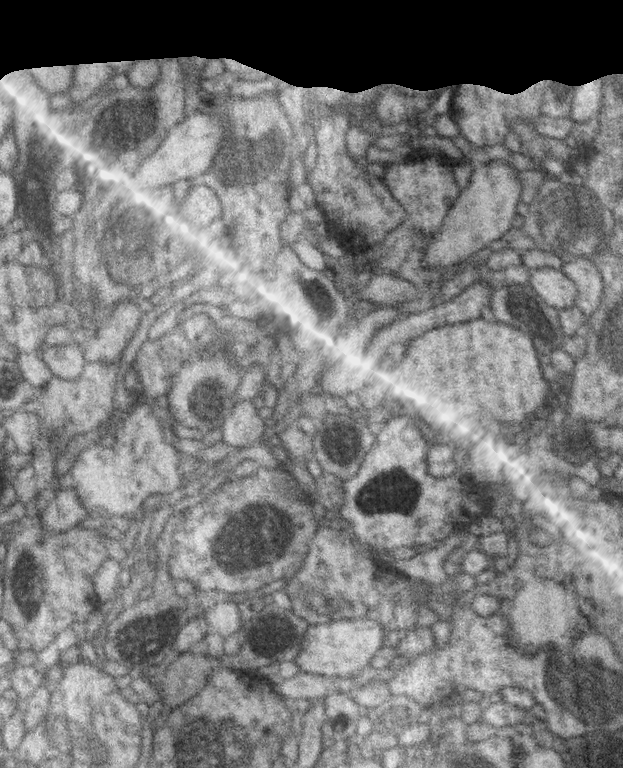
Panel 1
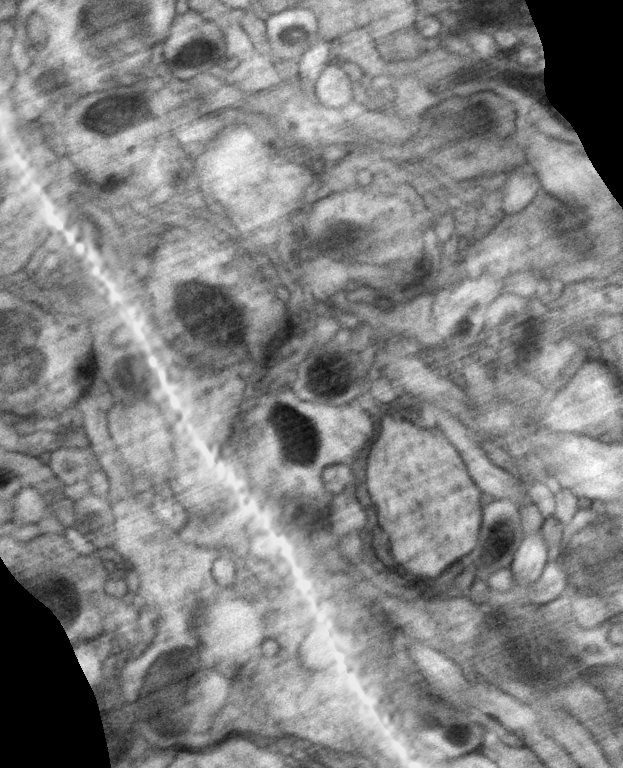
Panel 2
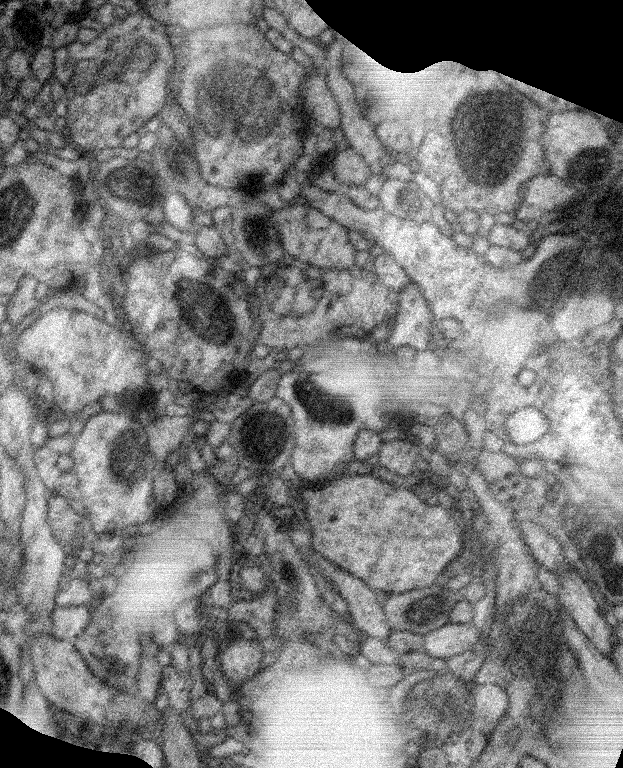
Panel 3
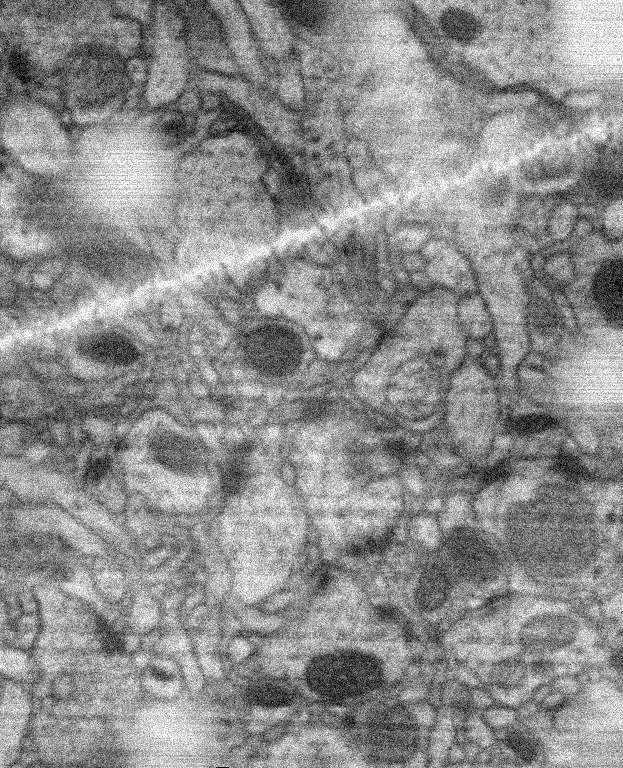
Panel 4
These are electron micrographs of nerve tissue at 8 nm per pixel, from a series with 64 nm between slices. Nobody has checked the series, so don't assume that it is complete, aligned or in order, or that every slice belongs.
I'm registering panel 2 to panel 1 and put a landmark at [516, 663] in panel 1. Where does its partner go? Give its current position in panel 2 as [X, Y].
[175, 619]

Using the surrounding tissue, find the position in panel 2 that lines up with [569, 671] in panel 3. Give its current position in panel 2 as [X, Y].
[553, 689]

